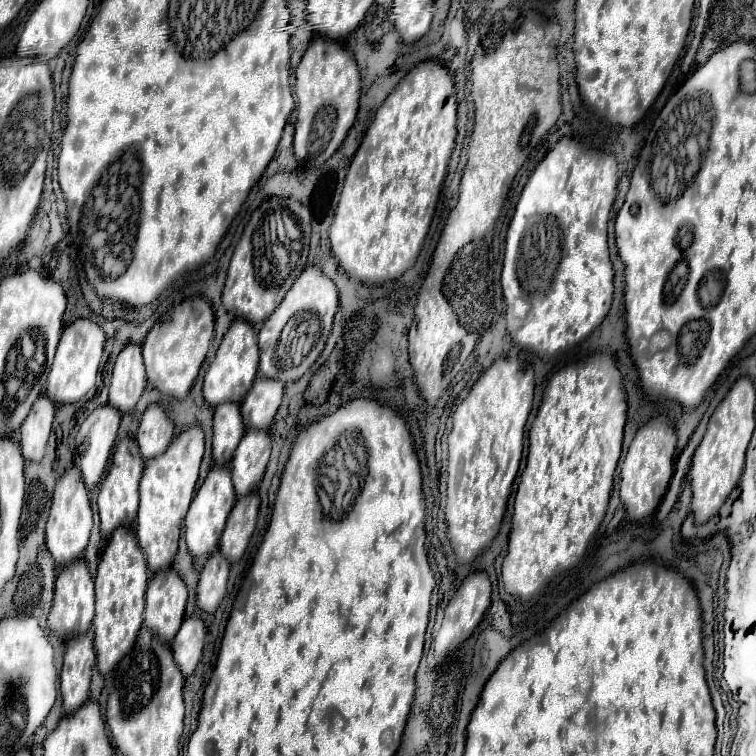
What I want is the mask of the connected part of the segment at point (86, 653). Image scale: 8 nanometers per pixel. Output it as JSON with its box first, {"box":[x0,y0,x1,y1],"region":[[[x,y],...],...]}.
{"box":[61,633,95,715],"region":[[[87,633],[83,637],[69,639],[61,671],[61,695],[65,715],[75,713],[89,699],[93,665],[95,665],[95,649],[91,635]]]}

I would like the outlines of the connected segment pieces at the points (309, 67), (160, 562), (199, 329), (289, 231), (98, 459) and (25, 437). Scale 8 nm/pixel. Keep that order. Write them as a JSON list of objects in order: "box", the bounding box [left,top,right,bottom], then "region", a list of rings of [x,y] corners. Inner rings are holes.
[{"box":[293,37,361,167],"region":[[[325,37],[315,39],[297,67],[295,89],[299,97],[299,109],[293,151],[301,165],[321,167],[341,147],[341,143],[347,137],[347,131],[353,127],[357,117],[361,95],[361,73],[353,53],[349,53],[343,45],[331,39]]]},{"box":[137,427,203,573],"region":[[[189,427],[179,437],[175,437],[175,441],[171,441],[167,453],[155,457],[155,461],[149,461],[143,471],[139,483],[141,505],[137,515],[137,541],[147,557],[147,567],[153,573],[167,569],[173,563],[181,537],[181,523],[195,495],[201,457],[203,457],[203,431],[201,427]]]},{"box":[141,299,215,399],"region":[[[195,299],[195,303],[185,301],[177,305],[171,315],[165,315],[161,321],[157,321],[141,345],[145,369],[147,369],[147,381],[169,397],[185,399],[189,389],[193,387],[193,381],[211,345],[213,323],[215,323],[213,309],[203,299]],[[187,317],[193,317],[193,325],[187,323]]]},{"box":[223,197,311,329],"region":[[[271,197],[267,199],[247,223],[239,239],[223,289],[223,307],[235,317],[243,317],[255,329],[275,311],[291,289],[293,281],[303,273],[309,251],[311,211],[295,199]]]},{"box":[75,405,121,487],"region":[[[105,405],[95,409],[85,419],[85,423],[77,433],[75,465],[81,469],[87,487],[97,485],[105,473],[105,467],[109,463],[117,439],[119,421],[121,421],[121,413],[115,407]]]},{"box":[21,397,55,461],"region":[[[39,397],[21,425],[21,453],[27,461],[41,461],[45,455],[45,445],[51,433],[51,423],[55,415],[55,403],[49,397]]]}]

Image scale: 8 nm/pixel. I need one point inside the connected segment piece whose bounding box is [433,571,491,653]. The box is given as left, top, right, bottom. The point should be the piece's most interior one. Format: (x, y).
(465, 611)

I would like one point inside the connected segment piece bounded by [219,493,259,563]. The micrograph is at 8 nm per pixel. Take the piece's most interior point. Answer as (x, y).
(240, 525)

